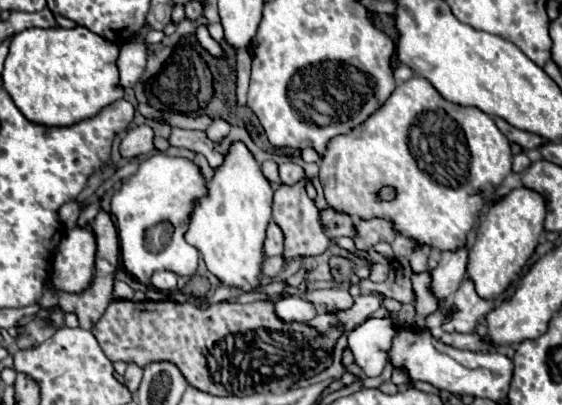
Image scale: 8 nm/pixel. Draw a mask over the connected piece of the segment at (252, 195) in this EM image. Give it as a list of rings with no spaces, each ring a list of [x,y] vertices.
[[[240,142],[232,144],[226,162],[208,182],[208,196],[196,204],[186,234],[186,240],[200,250],[208,270],[222,286],[254,292],[262,284],[264,238],[272,216],[272,194],[266,176],[248,148]]]

